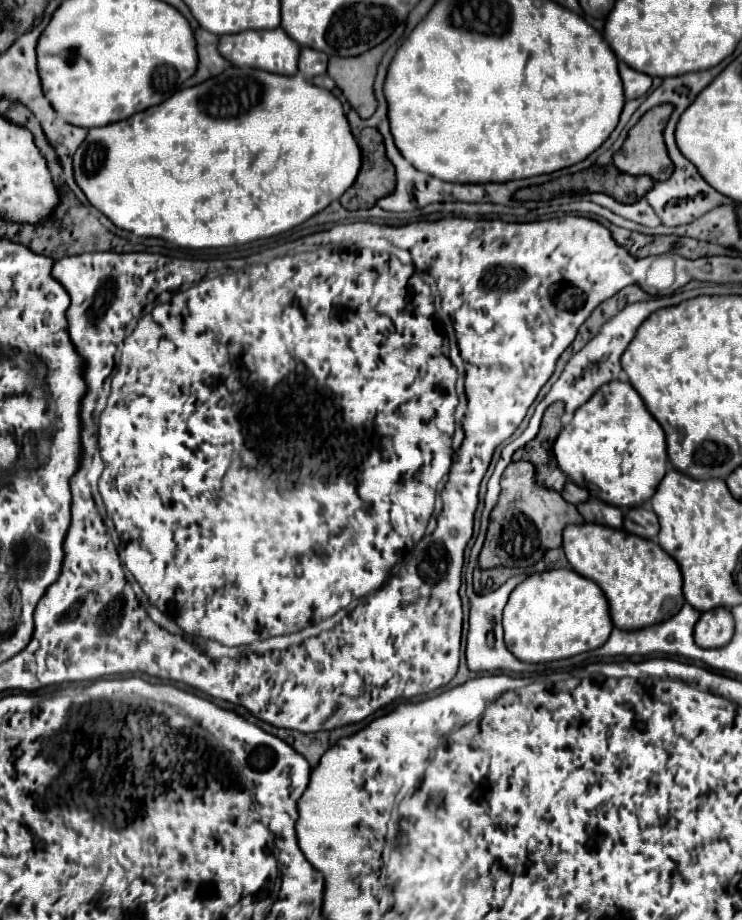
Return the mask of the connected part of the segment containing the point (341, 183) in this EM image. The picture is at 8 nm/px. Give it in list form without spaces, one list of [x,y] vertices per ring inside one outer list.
[[[234,66],[226,68],[222,74],[198,86],[178,90],[166,102],[150,110],[138,112],[130,116],[128,120],[88,130],[86,140],[82,142],[82,146],[78,146],[74,154],[76,184],[86,194],[88,202],[94,208],[98,208],[106,218],[110,218],[116,228],[128,230],[136,236],[162,238],[182,248],[226,248],[226,246],[238,246],[238,244],[246,244],[260,238],[278,236],[306,222],[314,214],[322,212],[330,202],[338,200],[352,186],[352,182],[358,176],[358,170],[360,170],[360,148],[356,138],[350,132],[348,120],[344,116],[344,110],[338,98],[334,98],[328,90],[318,88],[310,84],[308,80],[304,80],[300,72],[294,76],[280,76],[280,74],[270,74],[256,68],[234,68]]]

